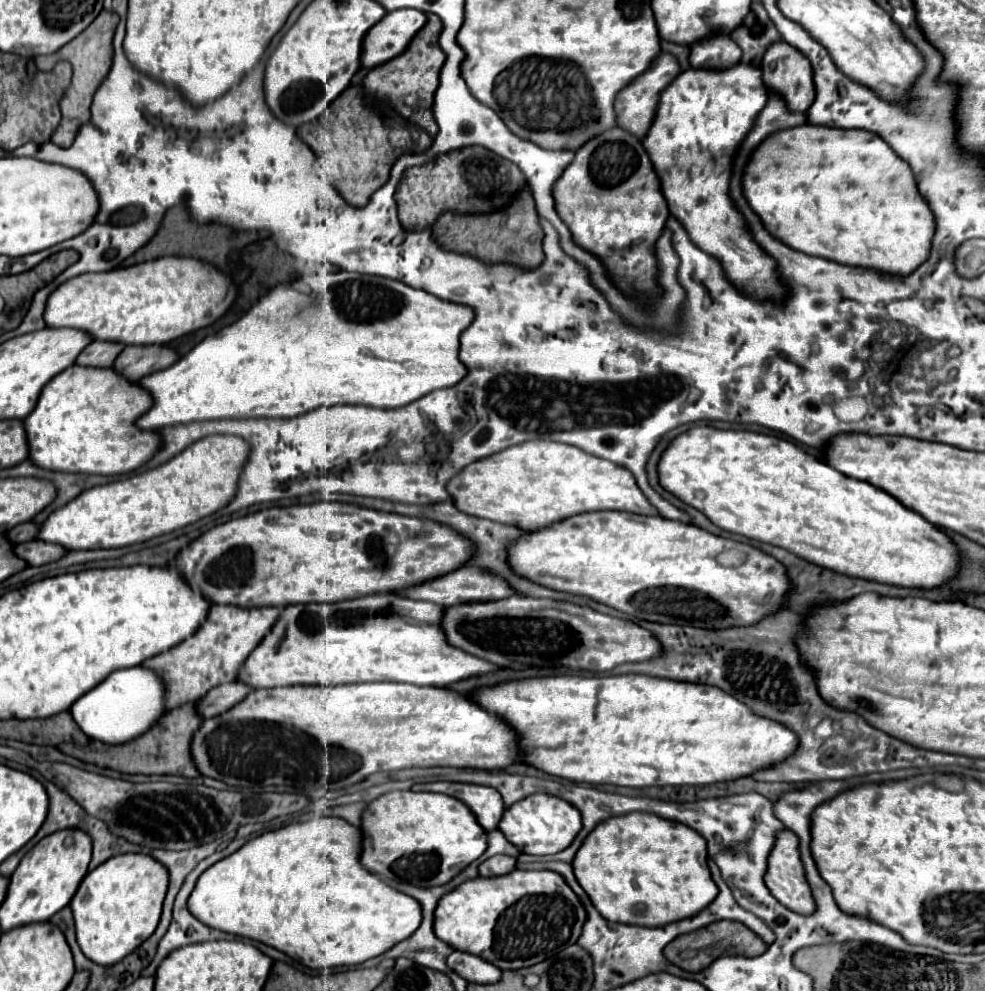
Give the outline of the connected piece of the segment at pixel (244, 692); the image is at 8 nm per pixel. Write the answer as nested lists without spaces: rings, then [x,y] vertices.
[[[230,682],[216,686],[210,690],[202,700],[198,700],[198,710],[202,718],[214,718],[218,714],[224,714],[226,710],[234,708],[238,702],[242,702],[254,688],[250,688],[244,682]]]

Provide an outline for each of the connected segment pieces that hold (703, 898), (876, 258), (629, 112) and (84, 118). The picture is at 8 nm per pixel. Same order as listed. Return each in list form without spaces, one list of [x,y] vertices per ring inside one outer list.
[[[650,812],[602,820],[580,846],[574,874],[602,918],[636,926],[666,926],[702,912],[718,894],[706,862],[706,840],[692,828]]]
[[[804,124],[794,130],[782,130],[778,134],[772,134],[754,150],[754,154],[746,166],[744,196],[748,198],[754,212],[762,218],[766,228],[778,240],[786,242],[786,246],[794,246],[794,250],[804,252],[804,254],[830,258],[832,262],[838,262],[844,266],[882,270],[884,274],[912,274],[930,256],[930,244],[932,244],[932,236],[934,236],[934,214],[930,210],[930,204],[926,202],[926,198],[922,198],[922,194],[918,194],[918,182],[916,182],[910,166],[906,162],[902,162],[902,158],[898,158],[898,154],[894,154],[894,150],[890,150],[890,146],[878,134],[868,132],[868,130],[854,130],[854,128],[842,130],[842,128]]]
[[[662,52],[658,56],[658,60],[654,62],[654,66],[638,76],[630,86],[626,86],[620,94],[618,94],[618,100],[614,104],[616,108],[616,118],[618,118],[618,126],[624,128],[624,130],[630,130],[630,134],[634,134],[638,140],[644,140],[652,122],[654,122],[654,116],[656,116],[656,108],[658,108],[658,102],[660,102],[660,94],[666,86],[670,86],[670,82],[680,74],[680,66],[676,62],[676,58],[668,52]]]
[[[102,10],[100,16],[78,36],[74,38],[72,42],[68,42],[66,46],[62,46],[58,52],[54,52],[52,56],[40,56],[36,58],[36,66],[44,72],[52,70],[54,64],[58,60],[68,60],[72,64],[72,70],[74,70],[74,76],[72,76],[72,84],[70,88],[64,92],[62,100],[60,100],[60,110],[62,110],[62,120],[58,124],[58,128],[54,130],[50,142],[62,146],[62,148],[68,148],[74,138],[76,138],[76,132],[78,128],[90,120],[90,104],[92,104],[92,96],[94,92],[98,90],[98,86],[102,84],[102,80],[108,76],[108,70],[110,70],[110,64],[112,64],[112,38],[114,38],[114,30],[118,26],[118,14],[114,12],[106,12]]]

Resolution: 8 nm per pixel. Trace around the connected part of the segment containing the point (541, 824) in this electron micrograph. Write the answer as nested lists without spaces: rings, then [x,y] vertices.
[[[532,794],[516,802],[514,806],[506,808],[498,828],[508,838],[508,842],[512,842],[520,852],[544,856],[544,854],[562,852],[566,846],[570,846],[578,830],[582,828],[582,820],[578,810],[574,810],[570,802],[552,794]]]

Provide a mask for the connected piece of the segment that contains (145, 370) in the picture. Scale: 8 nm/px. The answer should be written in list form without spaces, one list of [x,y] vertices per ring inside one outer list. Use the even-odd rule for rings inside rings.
[[[126,346],[112,368],[130,382],[138,382],[148,374],[172,366],[176,360],[176,352],[166,346]]]

